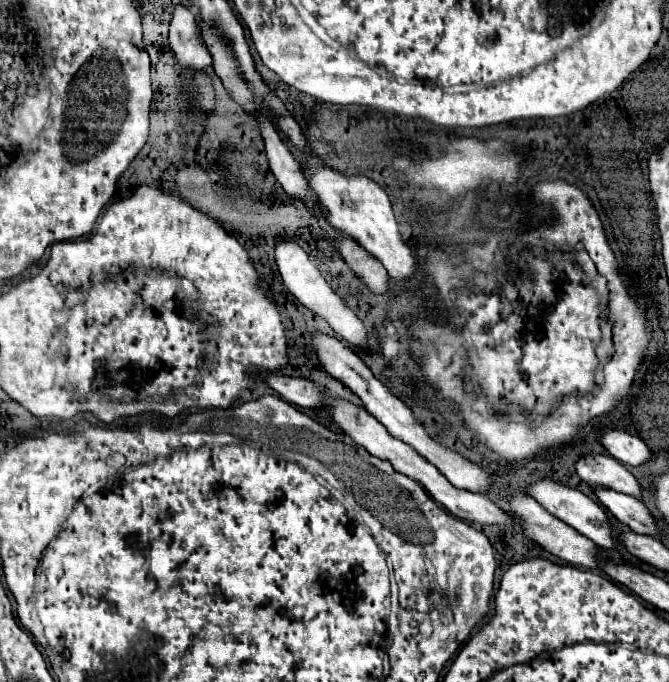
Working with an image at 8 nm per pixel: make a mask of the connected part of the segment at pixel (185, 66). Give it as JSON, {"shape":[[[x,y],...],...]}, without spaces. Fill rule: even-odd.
{"shape":[[[179,4],[171,12],[169,22],[169,46],[181,66],[181,70],[205,70],[211,66],[209,50],[205,48],[205,42],[201,40],[201,30],[197,24],[195,14]]]}

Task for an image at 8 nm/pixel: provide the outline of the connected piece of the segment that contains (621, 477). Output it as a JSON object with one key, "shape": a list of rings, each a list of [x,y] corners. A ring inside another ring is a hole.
{"shape":[[[587,454],[577,464],[577,474],[583,482],[597,484],[615,492],[625,492],[635,498],[643,498],[643,486],[639,480],[613,456],[607,454]]]}

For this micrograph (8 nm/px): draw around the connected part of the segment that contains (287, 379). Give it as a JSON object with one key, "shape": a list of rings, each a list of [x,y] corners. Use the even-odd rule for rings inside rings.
{"shape":[[[267,372],[265,374],[267,386],[271,386],[283,400],[297,404],[301,408],[317,408],[321,406],[321,392],[319,388],[305,380],[305,378],[295,378],[295,376],[285,376],[279,372]]]}

